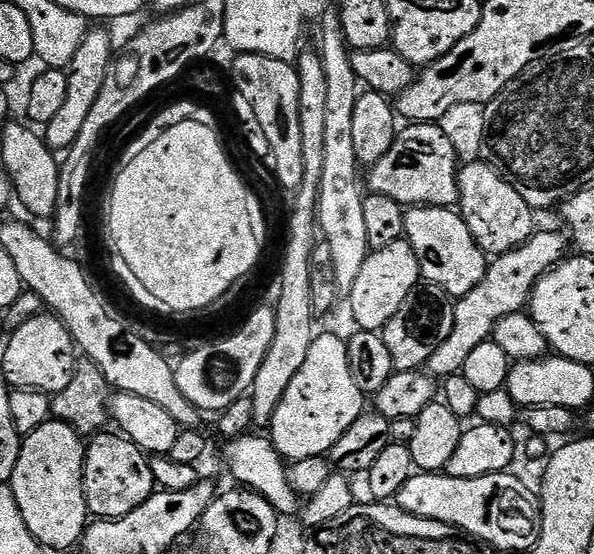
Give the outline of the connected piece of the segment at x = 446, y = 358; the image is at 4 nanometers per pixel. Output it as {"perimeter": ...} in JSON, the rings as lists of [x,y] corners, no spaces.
{"perimeter":[[[534,230],[526,243],[496,256],[486,266],[483,281],[479,281],[479,285],[475,285],[471,293],[456,300],[451,334],[447,337],[447,341],[443,341],[443,345],[439,345],[439,349],[435,349],[435,353],[431,353],[429,358],[427,370],[430,375],[443,381],[449,375],[460,373],[469,354],[492,336],[495,325],[499,325],[503,317],[528,308],[529,298],[533,295],[538,281],[545,276],[546,271],[566,258],[566,236],[562,235],[557,231]]]}

